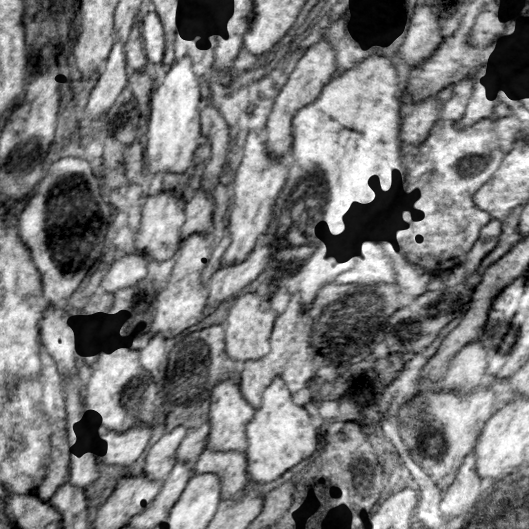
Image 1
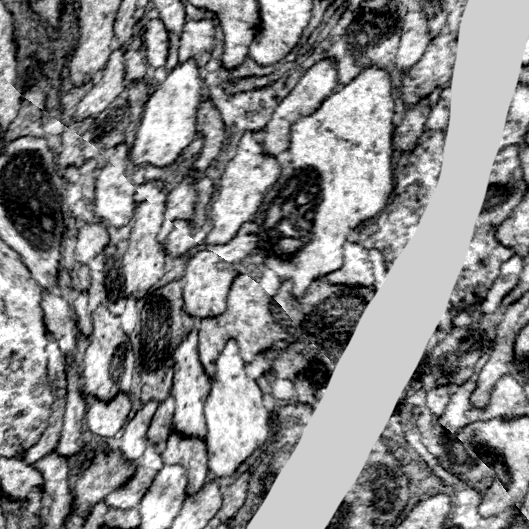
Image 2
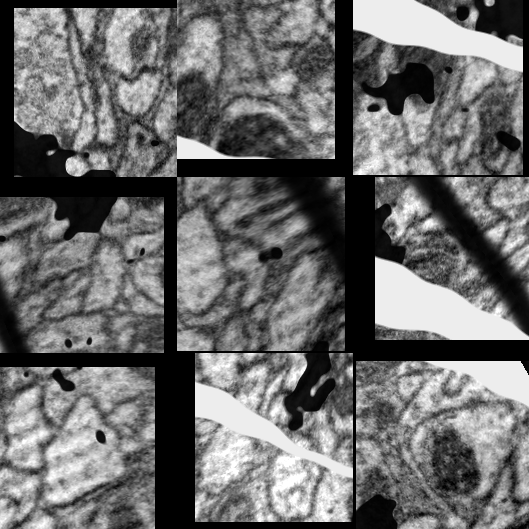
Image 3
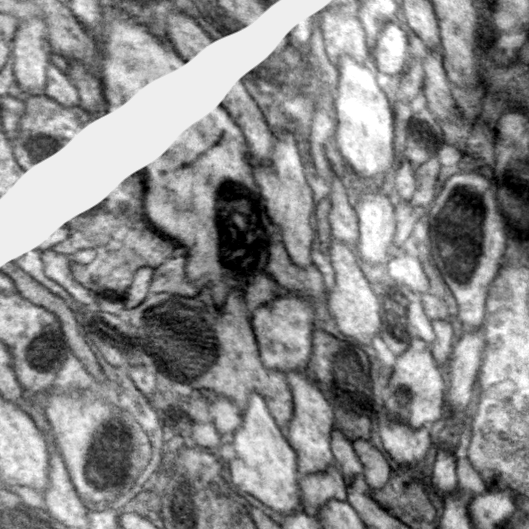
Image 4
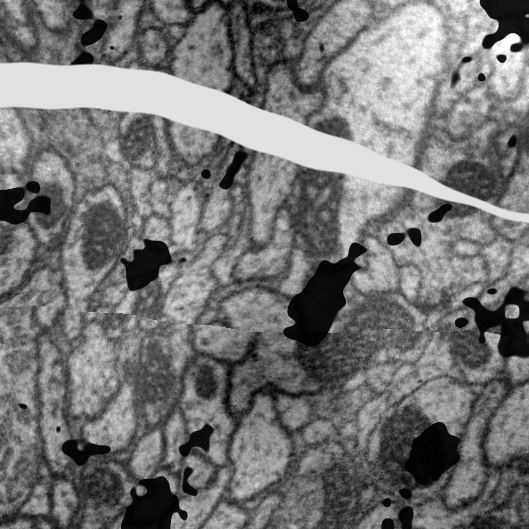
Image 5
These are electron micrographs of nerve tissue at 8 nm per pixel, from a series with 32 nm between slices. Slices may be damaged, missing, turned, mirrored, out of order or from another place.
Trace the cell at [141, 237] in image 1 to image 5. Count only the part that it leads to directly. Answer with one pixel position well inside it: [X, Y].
[185, 208]

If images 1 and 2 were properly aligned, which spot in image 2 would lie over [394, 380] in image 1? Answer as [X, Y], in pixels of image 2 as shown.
[445, 414]

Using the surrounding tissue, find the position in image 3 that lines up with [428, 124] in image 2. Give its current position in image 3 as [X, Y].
[53, 309]

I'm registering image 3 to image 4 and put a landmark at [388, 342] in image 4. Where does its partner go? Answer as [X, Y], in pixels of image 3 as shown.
[505, 154]

